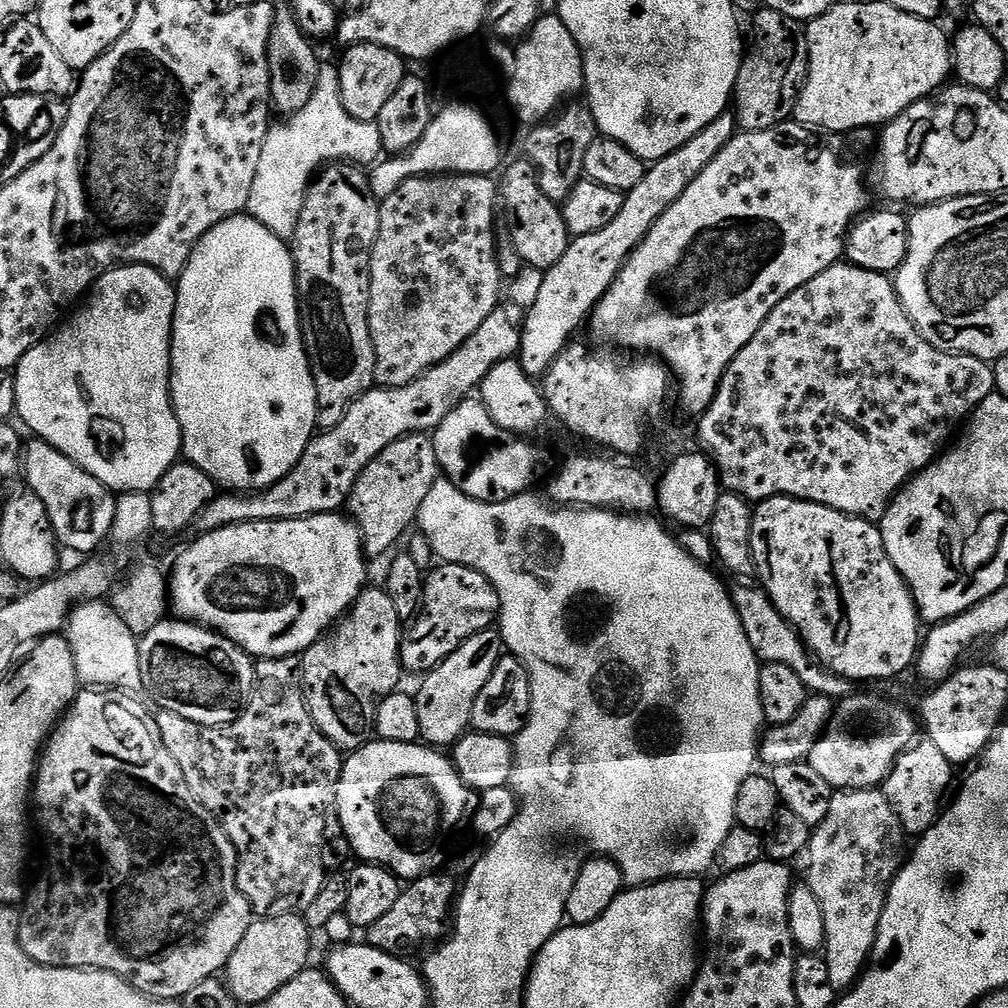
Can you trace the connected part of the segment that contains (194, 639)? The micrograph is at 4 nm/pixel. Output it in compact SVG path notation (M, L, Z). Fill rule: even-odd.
M179 618L160 620L158 626L139 637L139 641L138 666L142 670L144 692L157 704L157 709L182 714L182 718L190 718L190 722L198 722L206 728L232 724L244 711L244 705L252 694L252 684L256 681L256 665L253 657L243 648L239 648L219 632L213 632L211 628Z

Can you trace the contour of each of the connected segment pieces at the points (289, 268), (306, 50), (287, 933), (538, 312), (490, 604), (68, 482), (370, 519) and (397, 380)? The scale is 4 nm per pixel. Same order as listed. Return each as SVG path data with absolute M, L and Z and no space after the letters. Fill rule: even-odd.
M241 214L231 216L218 226L210 229L193 248L184 273L178 277L176 289L176 309L172 323L172 409L182 430L184 439L183 455L187 463L198 466L198 470L206 473L221 489L251 494L262 492L274 486L302 458L306 446L317 431L316 422L316 383L312 377L312 367L304 349L304 335L300 329L300 301L296 299L296 264L292 260L291 247L279 236L275 236L262 222L252 216Z
M287 6L276 8L276 17L270 30L270 42L268 43L268 61L270 62L270 94L272 95L272 107L281 117L287 118L306 102L314 94L318 86L318 74L322 67L322 60L316 57L313 41L298 26L294 14Z
M287 912L281 916L265 916L253 919L246 930L242 942L238 942L238 950L230 954L226 969L226 983L237 1005L252 1004L258 1006L266 1002L286 982L298 978L308 967L308 959L312 956L313 929L303 915Z
M725 114L710 122L710 126L694 134L686 146L678 146L678 150L655 161L645 171L642 182L626 193L622 210L618 210L610 226L602 226L602 230L594 230L594 234L582 234L569 239L566 254L562 254L562 259L554 262L554 266L547 268L542 278L542 291L534 306L530 306L522 316L518 359L527 376L545 376L549 366L573 343L575 336L572 335L579 330L580 323L583 320L585 323L591 317L596 304L612 285L613 278L619 274L628 255L640 245L654 222L666 214L668 207L682 198L686 186L690 186L701 170L710 166L718 150L722 150L722 146L726 146L726 142L730 142L737 131L735 115Z
M440 562L424 581L424 600L416 619L407 625L400 642L400 667L405 673L423 674L439 666L466 638L493 627L500 614L498 590L478 570Z
M36 438L31 442L33 444L29 448L27 445L22 456L22 472L23 475L28 475L28 480L26 480L27 487L32 488L34 494L38 494L38 498L42 498L42 506L46 506L46 514L50 518L52 531L56 533L57 541L63 547L65 544L72 552L95 553L92 551L104 539L107 541L112 535L117 497L112 489L106 487L102 482L98 482L98 478L86 474L86 470L82 470L73 460L66 458L66 454L62 454L57 448L46 443L45 440Z
M428 434L403 436L398 442L386 446L386 450L382 450L382 454L378 454L378 458L374 458L374 462L366 466L366 470L362 470L358 482L354 482L354 490L348 496L346 512L359 526L364 550L369 557L387 557L393 551L391 548L403 538L404 531L416 524L416 516L420 513L422 502L426 502L426 494L430 494L434 482L441 479L441 476L440 463L432 445L431 435Z
M491 175L415 176L402 182L402 186L398 186L394 190L394 194L390 194L380 201L382 223L378 226L378 238L374 242L374 250L370 258L370 302L368 303L368 325L374 346L374 358L376 359L374 366L375 383L379 387L406 386L417 380L426 370L438 366L438 362L450 358L450 354L454 354L454 350L458 350L458 346L462 346L462 342L466 342L466 338L470 338L470 334L474 334L474 330L478 330L478 326L482 326L482 322L486 322L486 318L490 318L490 314L501 303L500 260L496 257L496 232L492 229L492 219L495 218L498 208L498 184L495 179L492 179Z

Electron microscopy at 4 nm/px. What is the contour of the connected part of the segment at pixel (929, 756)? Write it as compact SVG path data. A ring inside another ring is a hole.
M927 738L913 743L911 748L906 749L890 770L883 782L882 791L894 814L898 814L898 822L902 822L909 837L923 836L924 832L933 828L939 820L942 805L949 795L948 787L952 784L952 772L954 765L940 753L938 746L931 744Z

